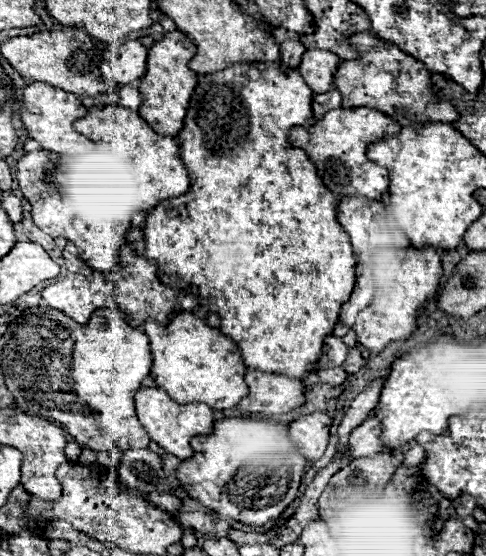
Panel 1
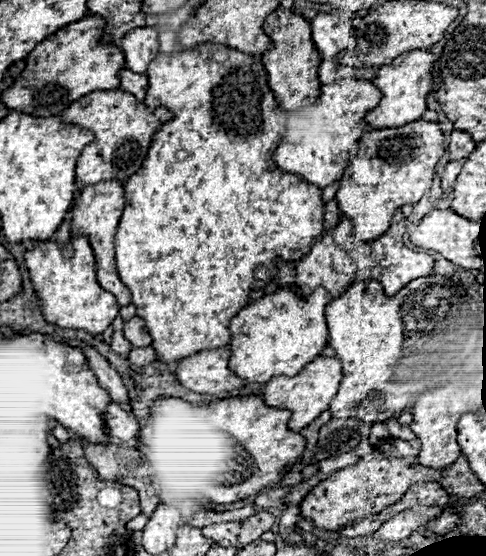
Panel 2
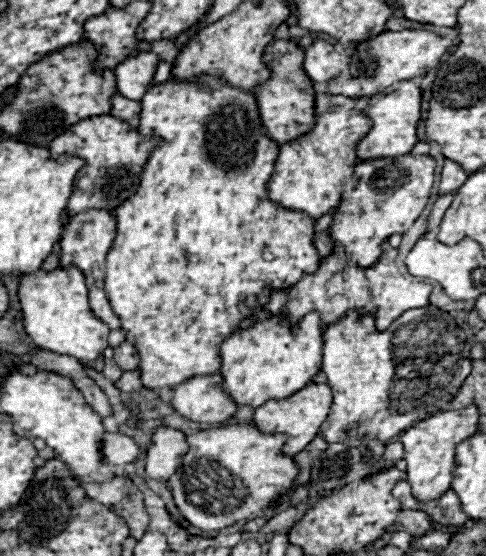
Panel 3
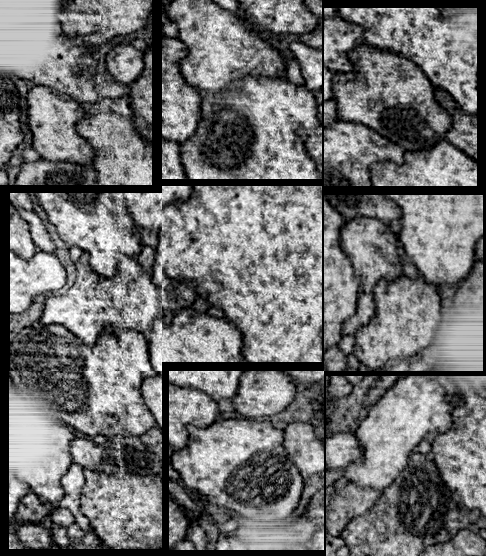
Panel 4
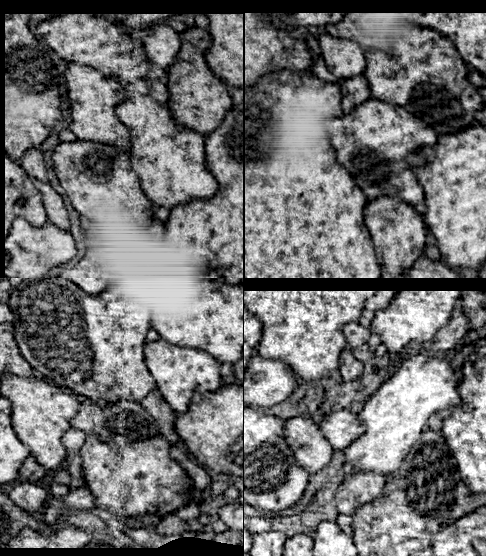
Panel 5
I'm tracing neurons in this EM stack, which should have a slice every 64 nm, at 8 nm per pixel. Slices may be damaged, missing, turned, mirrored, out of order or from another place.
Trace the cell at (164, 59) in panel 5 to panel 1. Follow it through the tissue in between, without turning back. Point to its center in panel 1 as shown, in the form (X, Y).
(122, 64)

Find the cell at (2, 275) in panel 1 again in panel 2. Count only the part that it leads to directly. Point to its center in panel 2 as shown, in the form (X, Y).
(470, 244)

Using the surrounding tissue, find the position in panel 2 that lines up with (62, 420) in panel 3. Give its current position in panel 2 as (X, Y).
(72, 397)

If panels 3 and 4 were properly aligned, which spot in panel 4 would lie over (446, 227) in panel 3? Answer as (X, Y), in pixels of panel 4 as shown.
(24, 240)

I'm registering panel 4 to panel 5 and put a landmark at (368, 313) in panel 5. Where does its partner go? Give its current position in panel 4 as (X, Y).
(351, 338)

